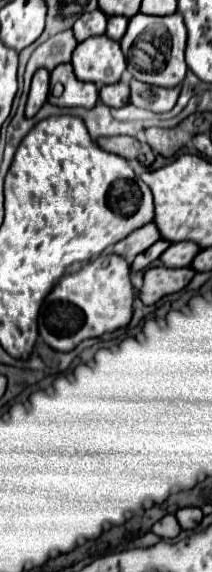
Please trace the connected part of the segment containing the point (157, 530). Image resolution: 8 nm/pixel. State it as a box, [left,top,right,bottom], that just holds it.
[151,515,181,539]

